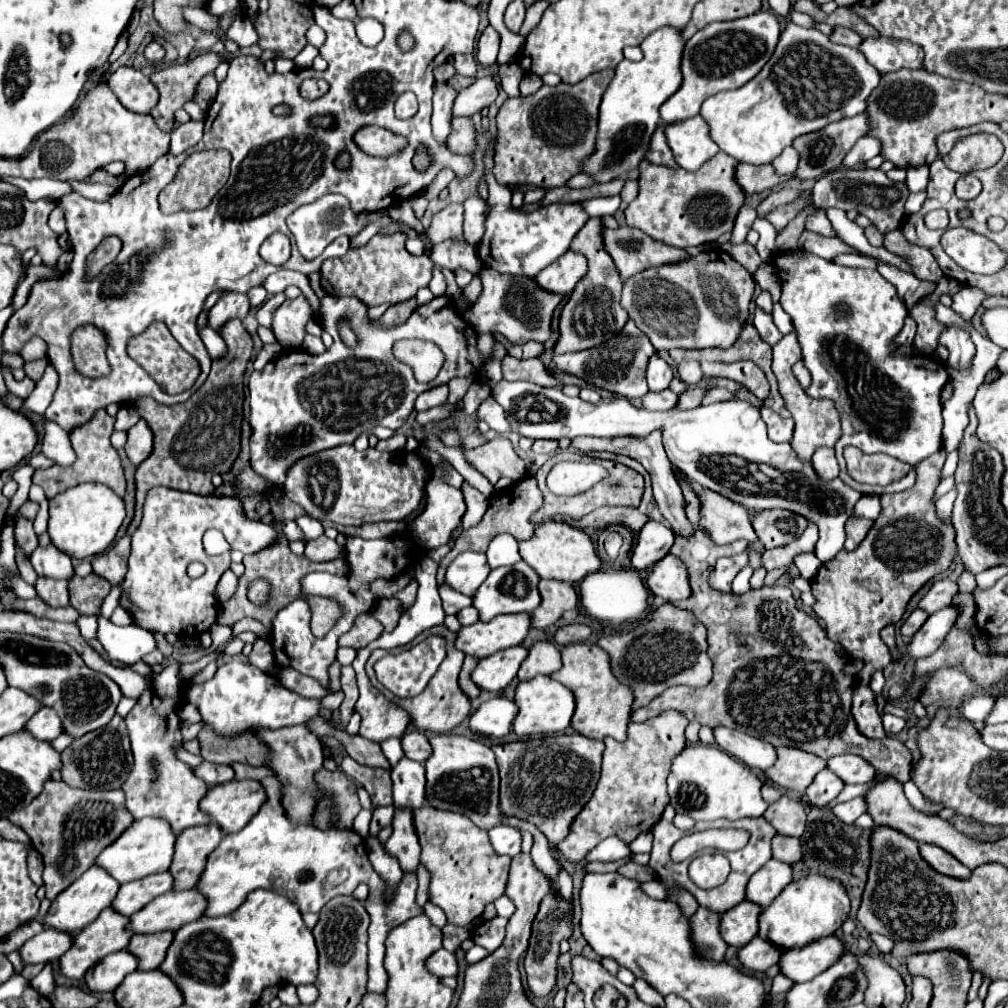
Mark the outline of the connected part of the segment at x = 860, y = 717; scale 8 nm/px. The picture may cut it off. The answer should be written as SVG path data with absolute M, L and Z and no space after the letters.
M858 683L856 689L854 689L852 715L854 715L856 725L858 725L862 735L872 737L872 739L882 739L886 735L884 729L882 729L882 717L878 713L876 695L864 683Z

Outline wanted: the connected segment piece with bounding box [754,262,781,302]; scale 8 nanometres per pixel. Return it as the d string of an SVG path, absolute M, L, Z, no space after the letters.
M764 262L754 274L754 279L762 290L766 290L771 294L773 302L779 302L781 296L781 284L776 279L777 277L775 276L776 274L774 271L776 270L773 264Z

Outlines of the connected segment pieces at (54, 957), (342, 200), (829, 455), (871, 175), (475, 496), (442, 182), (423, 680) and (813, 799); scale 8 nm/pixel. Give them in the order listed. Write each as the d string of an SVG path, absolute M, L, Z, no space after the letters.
M46 927L40 935L26 941L20 949L24 963L46 963L58 961L62 953L66 953L72 945L72 935L58 933L56 929Z
M326 195L326 197L320 197L318 201L298 207L294 213L290 213L286 223L296 239L300 255L306 261L310 261L310 259L316 259L336 237L340 235L356 237L368 225L368 213L354 213L346 197L342 195Z
M830 447L816 449L814 457L812 457L812 465L814 465L818 477L824 481L830 481L838 475L838 461L834 457L834 449L830 449Z
M844 165L820 177L812 189L816 207L824 207L824 209L836 207L836 209L846 209L846 211L856 211L860 215L866 215L884 235L900 225L904 215L904 201L908 199L908 193L910 191L906 189L906 185L890 181L882 169L868 169L868 167L846 169Z
M468 481L462 483L462 493L466 497L466 515L464 515L464 521L462 521L462 527L464 529L470 529L474 525L478 525L486 513L486 505L488 505L488 499L478 491L474 489L472 485L468 485Z
M443 169L439 172L436 178L427 187L420 192L429 201L439 195L455 177L455 174L449 174L449 170Z
M432 635L432 637L426 637L424 641L420 641L418 645L414 645L412 649L408 649L408 651L380 659L376 663L376 677L394 695L416 697L418 693L424 691L424 687L428 685L428 681L432 679L432 675L436 673L438 665L444 661L444 657L446 657L446 639L440 637L440 635Z
M822 769L814 781L810 783L810 787L806 789L806 797L812 805L816 807L824 807L828 805L832 799L838 797L838 793L842 791L844 783L840 777L836 777L830 769Z

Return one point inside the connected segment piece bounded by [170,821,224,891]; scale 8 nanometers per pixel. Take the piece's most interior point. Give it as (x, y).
(194, 845)

